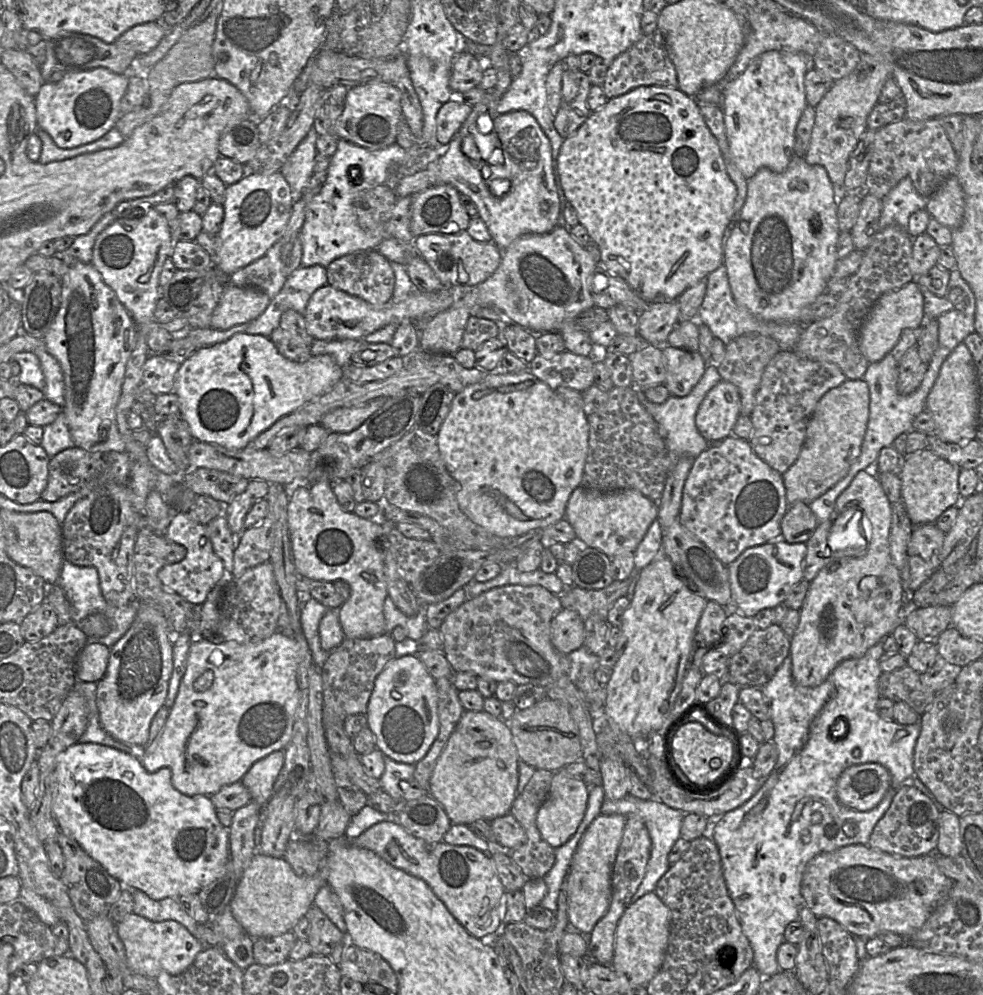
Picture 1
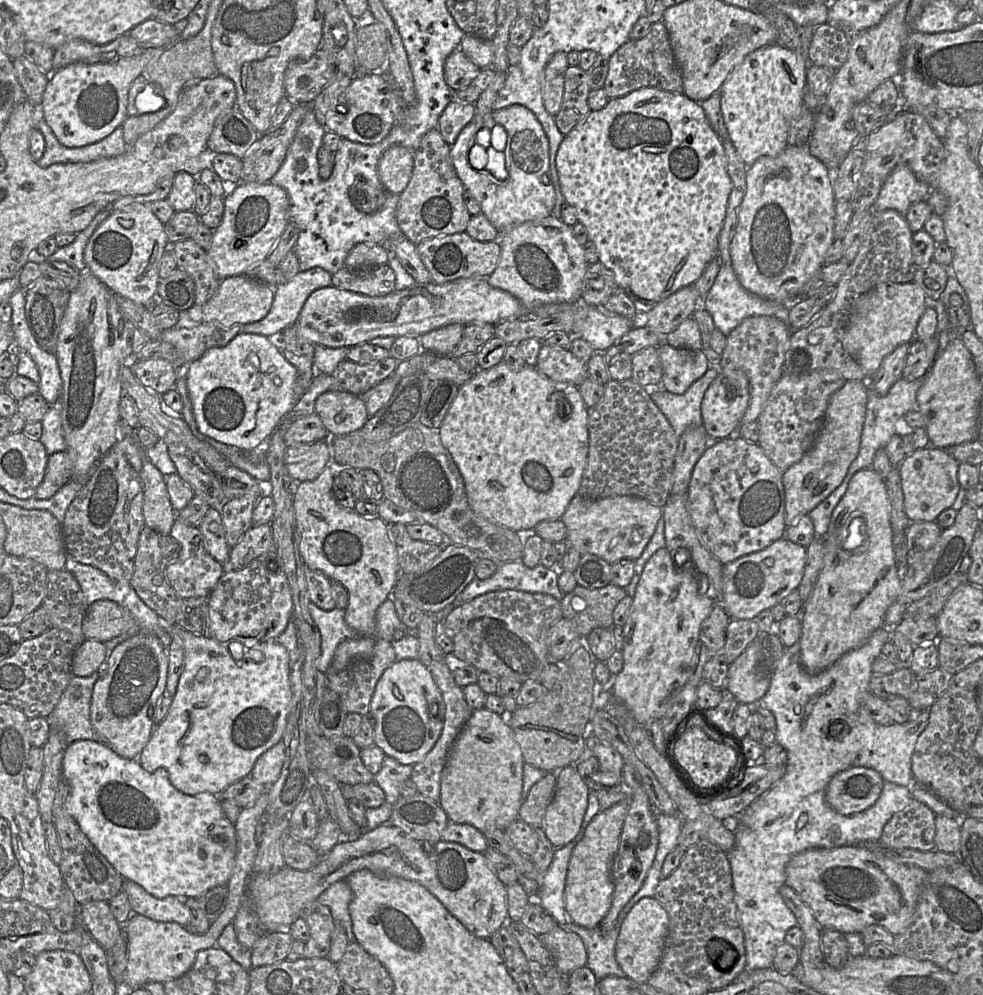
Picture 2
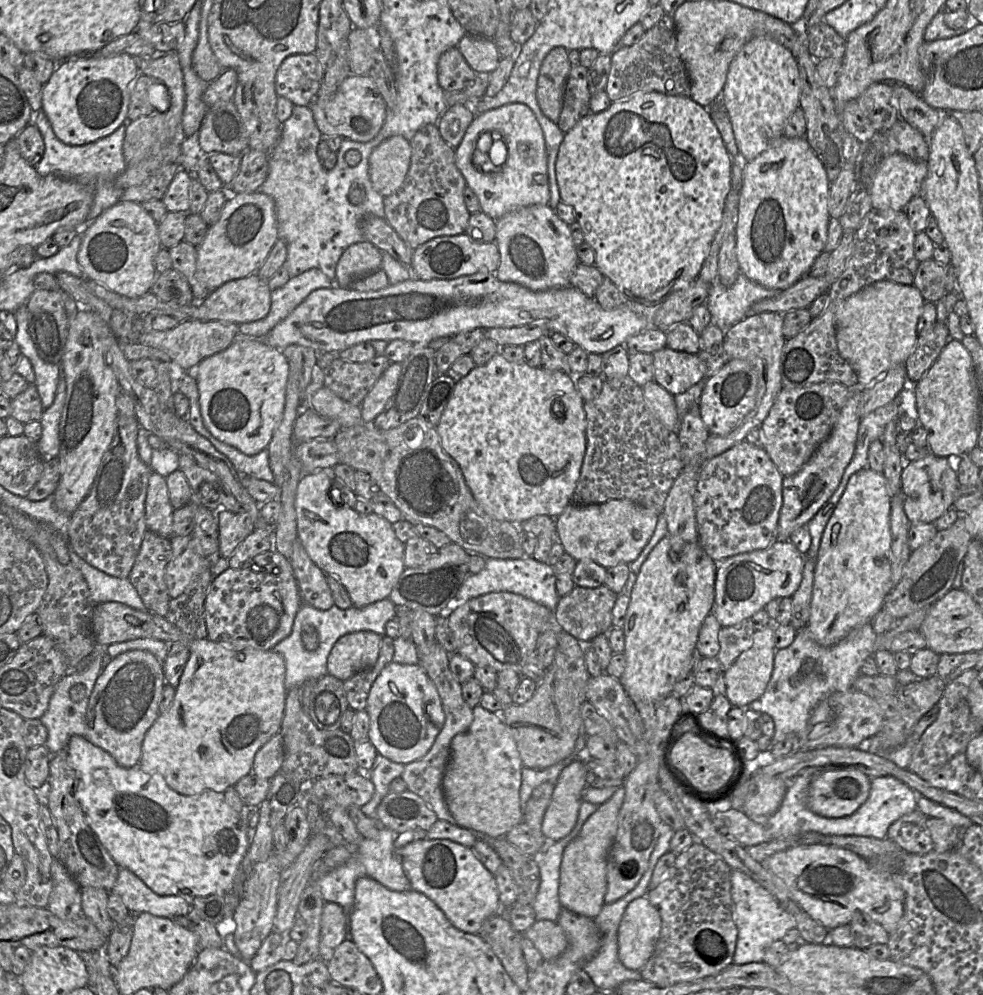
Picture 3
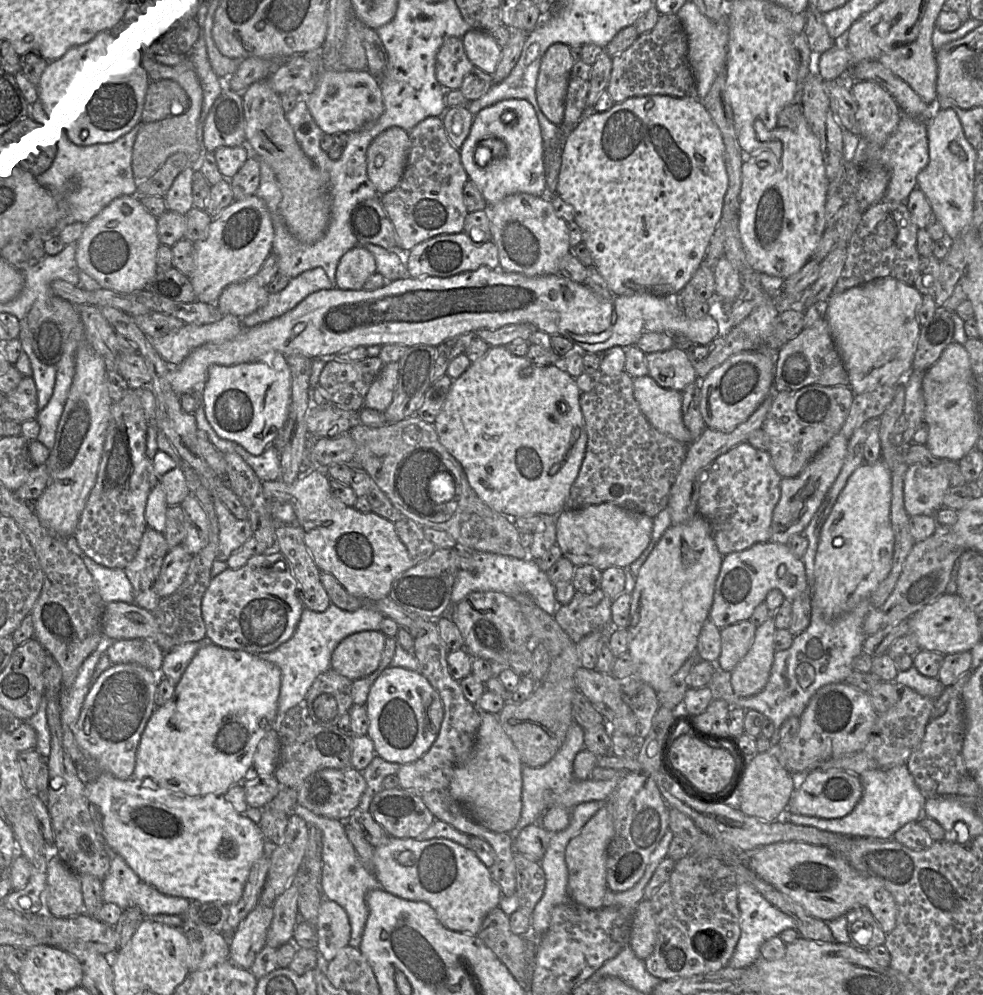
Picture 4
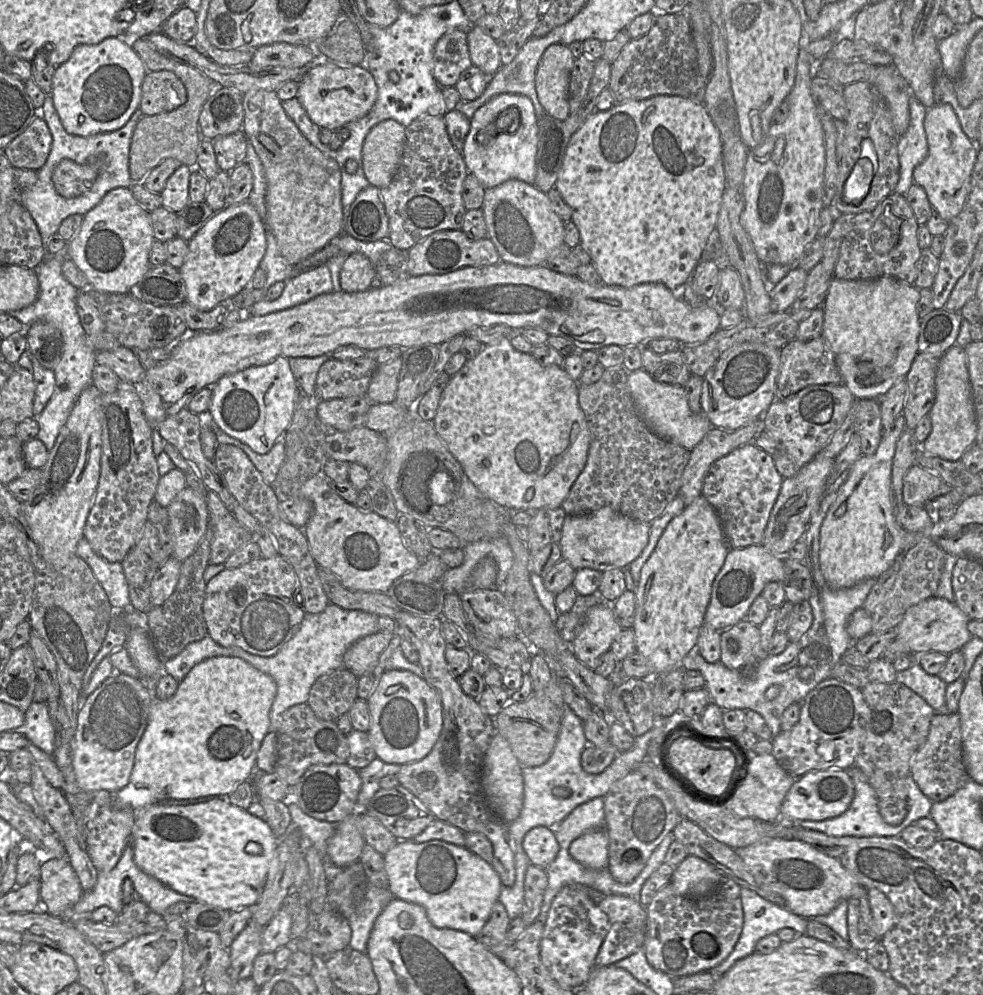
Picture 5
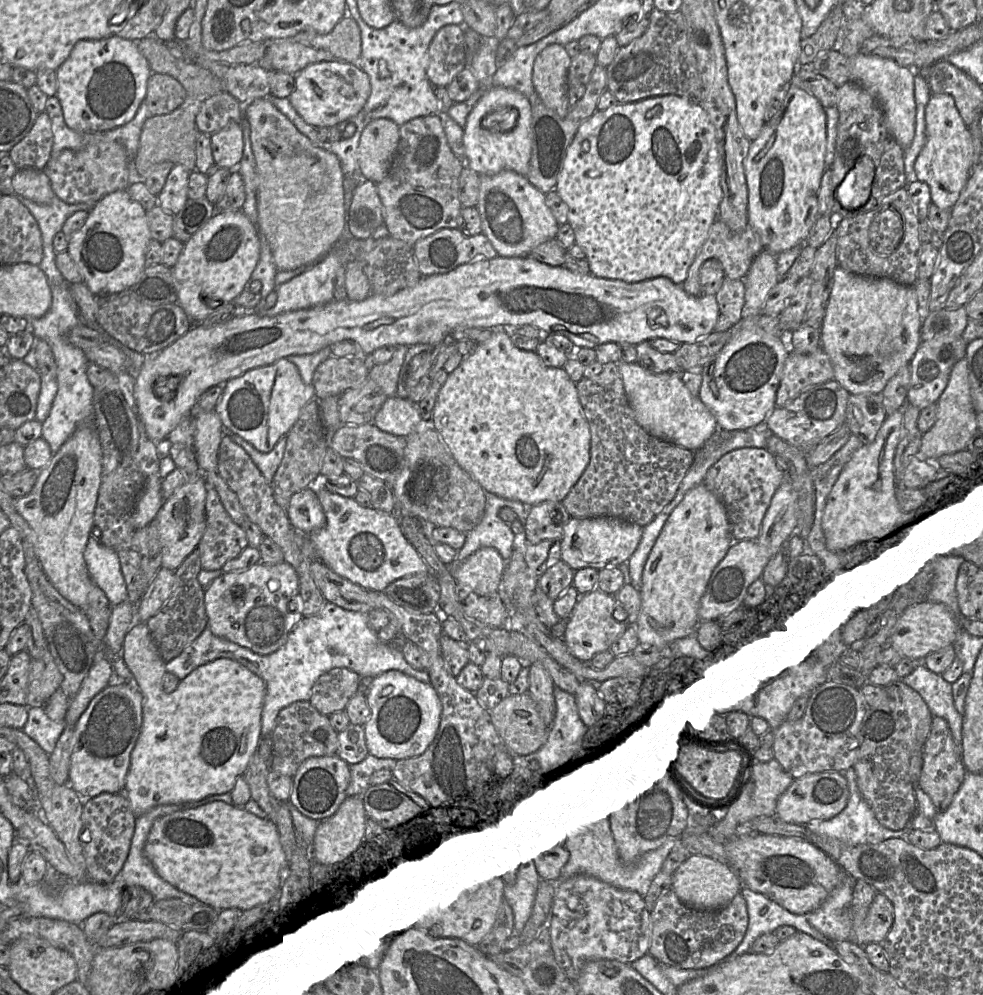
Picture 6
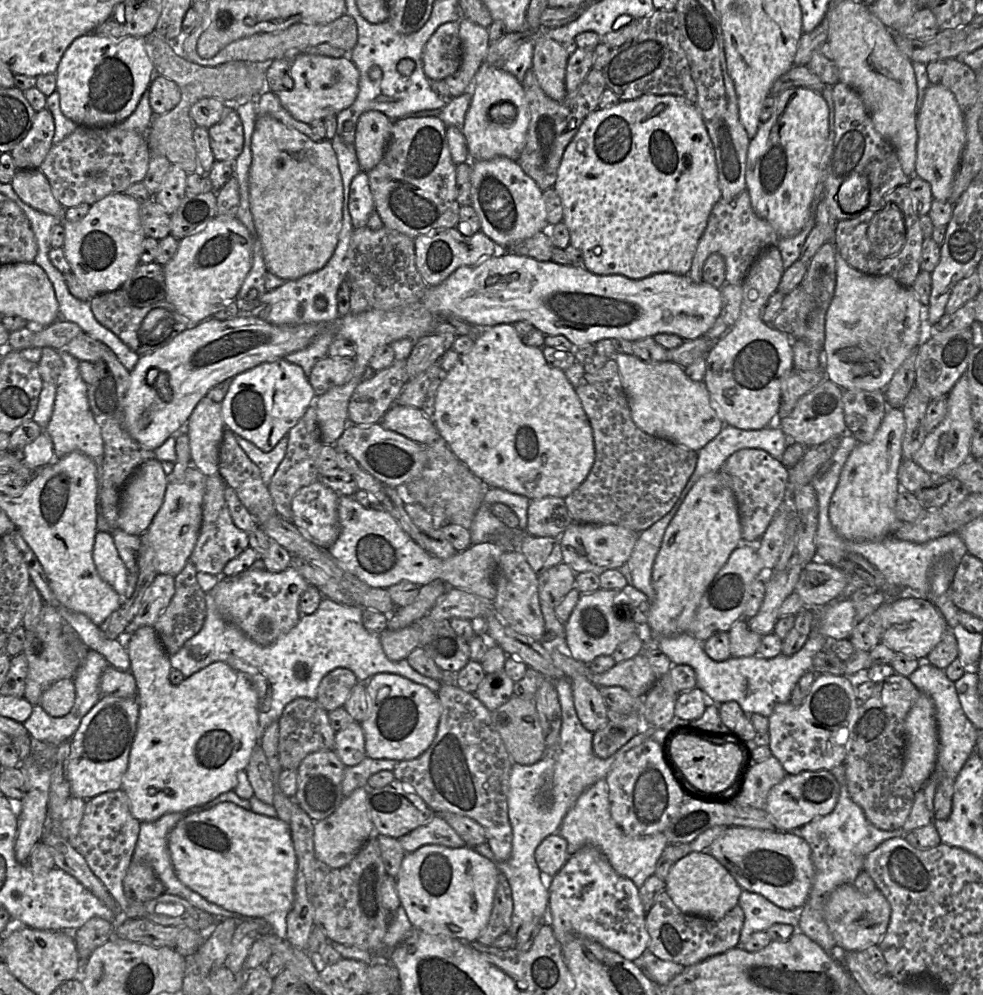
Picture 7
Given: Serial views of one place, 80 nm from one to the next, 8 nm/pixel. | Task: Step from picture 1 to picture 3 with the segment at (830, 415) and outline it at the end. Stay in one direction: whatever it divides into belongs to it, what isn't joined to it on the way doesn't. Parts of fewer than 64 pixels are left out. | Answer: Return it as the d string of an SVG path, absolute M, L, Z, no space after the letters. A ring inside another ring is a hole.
M855 388L852 390L831 434L820 444L801 470L783 478L783 503L778 520L778 540L787 541L797 528L807 526L809 521L839 486L844 471L851 462L855 452L858 429L861 423L861 417L858 414L858 405L861 400L860 391L862 389L864 388Z

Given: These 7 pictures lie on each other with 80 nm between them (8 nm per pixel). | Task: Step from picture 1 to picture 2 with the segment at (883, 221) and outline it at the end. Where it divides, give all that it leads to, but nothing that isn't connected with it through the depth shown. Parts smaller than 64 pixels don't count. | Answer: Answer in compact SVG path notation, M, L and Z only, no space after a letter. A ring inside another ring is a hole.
M898 165L886 178L873 209L878 212L893 209L905 216L912 204L927 200L931 190L909 168Z

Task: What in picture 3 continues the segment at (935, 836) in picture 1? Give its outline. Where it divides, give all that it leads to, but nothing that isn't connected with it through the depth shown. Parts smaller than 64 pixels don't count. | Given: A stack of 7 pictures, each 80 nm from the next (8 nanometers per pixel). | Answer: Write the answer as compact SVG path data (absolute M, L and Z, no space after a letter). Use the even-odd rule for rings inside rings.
M915 809L911 813L903 815L893 822L888 828L886 838L892 840L909 853L926 854L931 852L934 850L934 843L927 827L927 820L928 817L926 815L924 815L919 809Z

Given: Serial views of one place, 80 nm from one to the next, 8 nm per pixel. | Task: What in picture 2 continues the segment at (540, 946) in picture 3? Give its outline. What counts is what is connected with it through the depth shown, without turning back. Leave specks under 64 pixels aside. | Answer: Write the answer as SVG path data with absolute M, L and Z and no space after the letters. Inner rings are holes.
M558 925L538 937L551 953L562 974L568 975L571 971L587 965L587 951L581 937L576 933Z

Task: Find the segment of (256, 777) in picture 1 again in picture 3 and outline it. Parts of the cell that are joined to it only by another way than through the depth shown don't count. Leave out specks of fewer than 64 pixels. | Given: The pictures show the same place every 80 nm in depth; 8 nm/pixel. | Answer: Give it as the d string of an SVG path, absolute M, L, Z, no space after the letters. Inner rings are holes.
M276 733L255 754L252 773L262 779L271 780L281 771L284 745L281 733Z

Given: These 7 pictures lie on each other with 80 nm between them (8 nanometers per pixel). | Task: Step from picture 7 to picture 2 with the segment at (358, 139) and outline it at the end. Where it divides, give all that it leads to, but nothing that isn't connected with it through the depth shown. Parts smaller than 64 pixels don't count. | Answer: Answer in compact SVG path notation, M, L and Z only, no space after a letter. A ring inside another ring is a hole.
M394 145L388 148L378 162L380 181L389 194L401 194L407 187L413 171L413 151Z

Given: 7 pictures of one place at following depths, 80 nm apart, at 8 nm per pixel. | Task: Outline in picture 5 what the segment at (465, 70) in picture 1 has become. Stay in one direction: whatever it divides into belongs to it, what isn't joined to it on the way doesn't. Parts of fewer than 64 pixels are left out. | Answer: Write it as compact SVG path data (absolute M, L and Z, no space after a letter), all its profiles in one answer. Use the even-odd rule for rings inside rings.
M459 29L443 34L434 47L433 76L442 87L454 87L461 73L471 67L467 32Z

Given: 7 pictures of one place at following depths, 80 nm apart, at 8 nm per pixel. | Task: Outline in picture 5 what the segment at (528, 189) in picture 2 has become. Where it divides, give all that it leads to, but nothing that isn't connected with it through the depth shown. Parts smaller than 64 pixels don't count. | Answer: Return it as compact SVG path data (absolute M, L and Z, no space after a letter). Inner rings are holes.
M499 94L476 110L470 119L470 130L461 154L468 173L474 175L485 189L510 179L534 185L537 146L538 125L531 100L518 94ZM508 109L517 109L519 112L519 125L513 133L500 132L496 128L497 118Z

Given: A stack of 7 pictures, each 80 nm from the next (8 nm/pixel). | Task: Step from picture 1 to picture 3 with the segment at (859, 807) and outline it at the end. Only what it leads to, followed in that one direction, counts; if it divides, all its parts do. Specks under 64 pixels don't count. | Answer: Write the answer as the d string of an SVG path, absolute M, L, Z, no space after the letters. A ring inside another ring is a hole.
M830 770L816 774L810 784L806 805L827 818L853 814L868 798L871 778L859 770Z

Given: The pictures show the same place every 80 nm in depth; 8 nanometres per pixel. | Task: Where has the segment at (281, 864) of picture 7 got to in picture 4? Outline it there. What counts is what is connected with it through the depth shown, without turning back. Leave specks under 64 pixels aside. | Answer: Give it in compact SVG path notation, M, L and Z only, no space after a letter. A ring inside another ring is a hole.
M97 773L85 780L85 794L101 816L107 846L120 855L140 879L163 894L228 906L239 901L252 866L265 852L266 840L259 825L238 813L223 796L187 796L160 786L151 789L142 785L143 780L121 780L107 773Z

